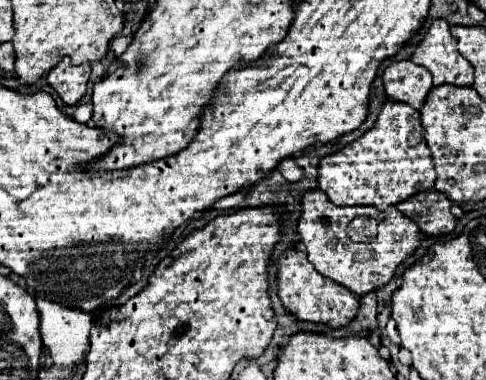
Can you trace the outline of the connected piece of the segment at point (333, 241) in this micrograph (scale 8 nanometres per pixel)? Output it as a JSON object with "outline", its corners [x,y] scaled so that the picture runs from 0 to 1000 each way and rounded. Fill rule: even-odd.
{"outline":[[[660,497],[632,503],[623,513],[619,545],[623,561],[615,576],[615,618],[628,639],[636,687],[660,724],[685,734],[689,745],[702,745],[735,782],[796,750],[813,724],[821,692],[846,676],[866,645],[866,603],[858,597],[858,587],[850,587],[813,545],[800,545],[796,555],[780,555],[776,545],[693,545],[673,524],[673,513]],[[730,571],[776,576],[776,624],[755,639],[730,639],[722,629],[710,629],[710,603]]]}

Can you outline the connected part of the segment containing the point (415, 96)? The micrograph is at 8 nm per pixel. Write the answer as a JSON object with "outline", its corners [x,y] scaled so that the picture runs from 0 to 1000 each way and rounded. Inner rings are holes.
{"outline":[[[813,161],[805,176],[796,176],[788,192],[788,224],[805,266],[837,271],[858,292],[891,229],[887,192],[850,161]]]}

